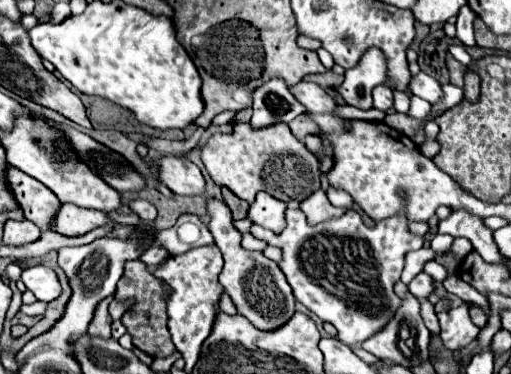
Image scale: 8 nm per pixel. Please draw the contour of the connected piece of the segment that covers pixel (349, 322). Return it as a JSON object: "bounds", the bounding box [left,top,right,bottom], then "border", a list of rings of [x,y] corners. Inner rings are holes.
{"bounds":[251,208,423,346],"border":[[[287,208],[285,220],[287,220],[287,226],[279,234],[267,228],[259,228],[257,224],[253,224],[251,234],[283,250],[283,260],[279,262],[279,266],[287,276],[287,282],[291,284],[295,298],[303,306],[307,306],[313,314],[317,314],[323,322],[331,322],[337,328],[339,340],[347,346],[363,344],[363,340],[371,338],[373,332],[381,332],[383,326],[389,324],[391,316],[395,316],[401,304],[401,298],[395,294],[393,286],[401,276],[403,258],[409,250],[419,250],[423,246],[423,238],[409,232],[407,220],[403,220],[403,216],[393,216],[377,222],[375,228],[367,228],[361,220],[361,214],[351,210],[351,212],[345,212],[341,218],[309,226],[301,210]]]}

